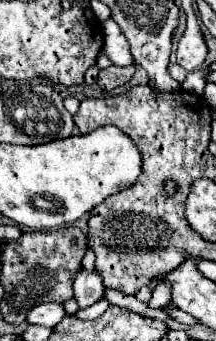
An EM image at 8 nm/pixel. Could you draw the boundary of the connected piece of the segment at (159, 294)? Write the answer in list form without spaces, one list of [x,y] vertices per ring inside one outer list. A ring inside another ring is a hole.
[[[163,284],[163,288],[153,288],[153,296],[147,302],[149,308],[163,308],[169,302],[169,288]]]

